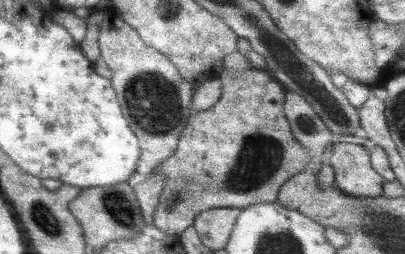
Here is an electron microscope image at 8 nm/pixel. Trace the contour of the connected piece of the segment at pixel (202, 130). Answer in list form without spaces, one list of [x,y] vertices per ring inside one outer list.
[[[221,66],[214,72],[214,78],[221,82],[221,98],[209,110],[191,112],[190,122],[181,133],[175,153],[153,172],[166,176],[166,185],[154,210],[153,224],[169,236],[179,237],[186,228],[192,226],[195,217],[205,210],[243,209],[257,203],[275,202],[283,184],[304,170],[308,162],[308,154],[293,136],[284,115],[285,86],[273,79],[268,71],[255,68],[239,74]]]

